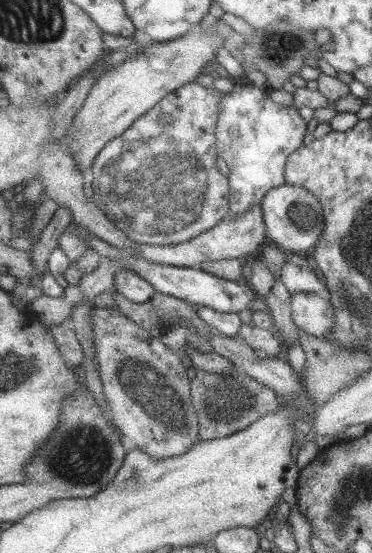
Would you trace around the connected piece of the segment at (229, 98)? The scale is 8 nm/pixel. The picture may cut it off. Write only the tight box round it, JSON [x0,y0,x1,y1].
[214,84,309,218]

